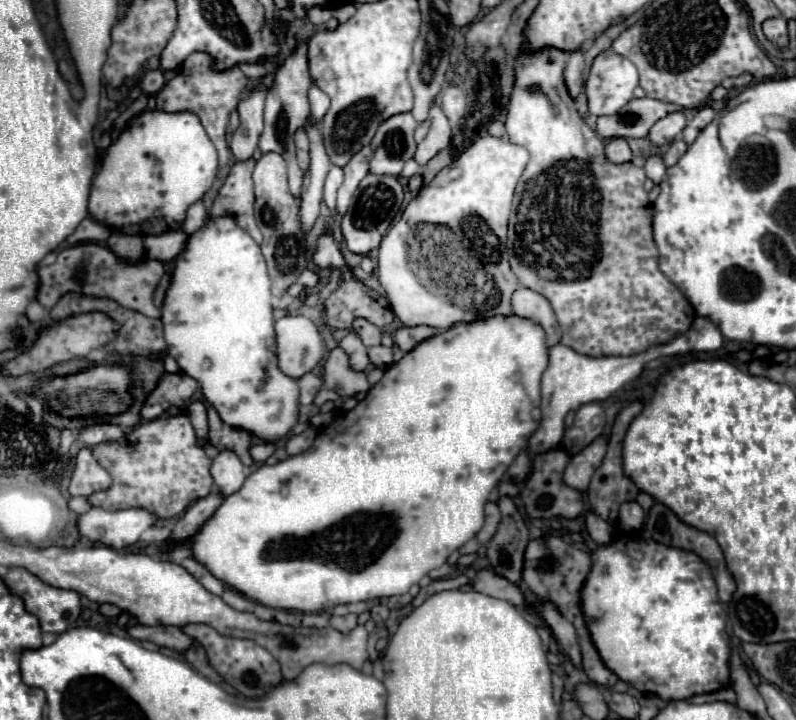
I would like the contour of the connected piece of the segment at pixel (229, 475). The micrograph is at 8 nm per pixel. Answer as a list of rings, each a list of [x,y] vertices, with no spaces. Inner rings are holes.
[[[221,451],[211,463],[211,475],[223,495],[231,495],[241,489],[247,469],[235,453]]]

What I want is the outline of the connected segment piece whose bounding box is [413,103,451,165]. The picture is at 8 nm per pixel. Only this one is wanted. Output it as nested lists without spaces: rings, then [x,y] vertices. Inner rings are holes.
[[[433,103],[433,109],[429,111],[427,121],[427,135],[417,141],[417,151],[415,151],[415,161],[419,165],[425,165],[429,159],[433,159],[441,149],[445,149],[451,141],[451,125],[449,119],[441,113],[441,107],[437,103]]]

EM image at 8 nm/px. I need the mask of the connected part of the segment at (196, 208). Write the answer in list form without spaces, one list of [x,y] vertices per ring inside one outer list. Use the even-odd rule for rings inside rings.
[[[197,201],[195,205],[191,205],[189,207],[189,211],[187,211],[187,219],[185,219],[185,223],[183,223],[183,231],[187,233],[187,235],[193,235],[197,229],[201,229],[201,225],[205,225],[205,221],[209,221],[209,211],[205,209],[205,205],[201,203],[201,201]]]

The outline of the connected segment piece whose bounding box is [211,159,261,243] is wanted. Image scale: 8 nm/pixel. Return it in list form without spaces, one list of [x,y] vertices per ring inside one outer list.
[[[255,159],[237,161],[229,173],[229,179],[225,181],[221,195],[211,207],[211,213],[215,217],[233,217],[237,225],[241,225],[257,243],[261,243],[261,231],[257,227],[255,215],[253,215],[253,167]]]

